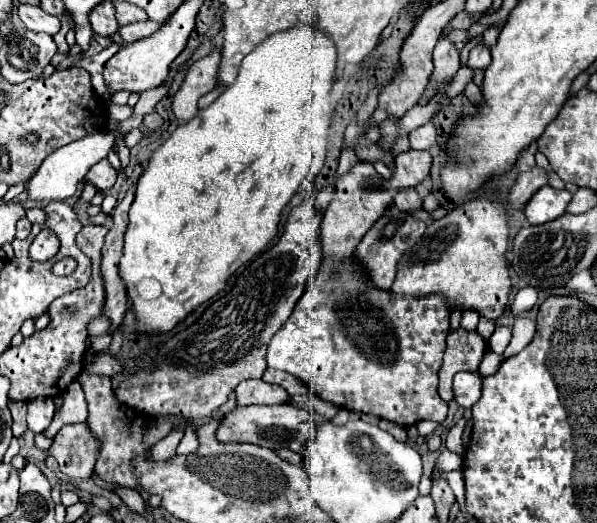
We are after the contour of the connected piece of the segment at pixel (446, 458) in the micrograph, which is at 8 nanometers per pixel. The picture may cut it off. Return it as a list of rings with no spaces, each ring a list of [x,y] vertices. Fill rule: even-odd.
[[[449,449],[441,451],[439,457],[437,457],[437,465],[441,471],[453,471],[453,469],[461,469],[461,463],[463,459],[457,455],[457,453],[451,453]]]

